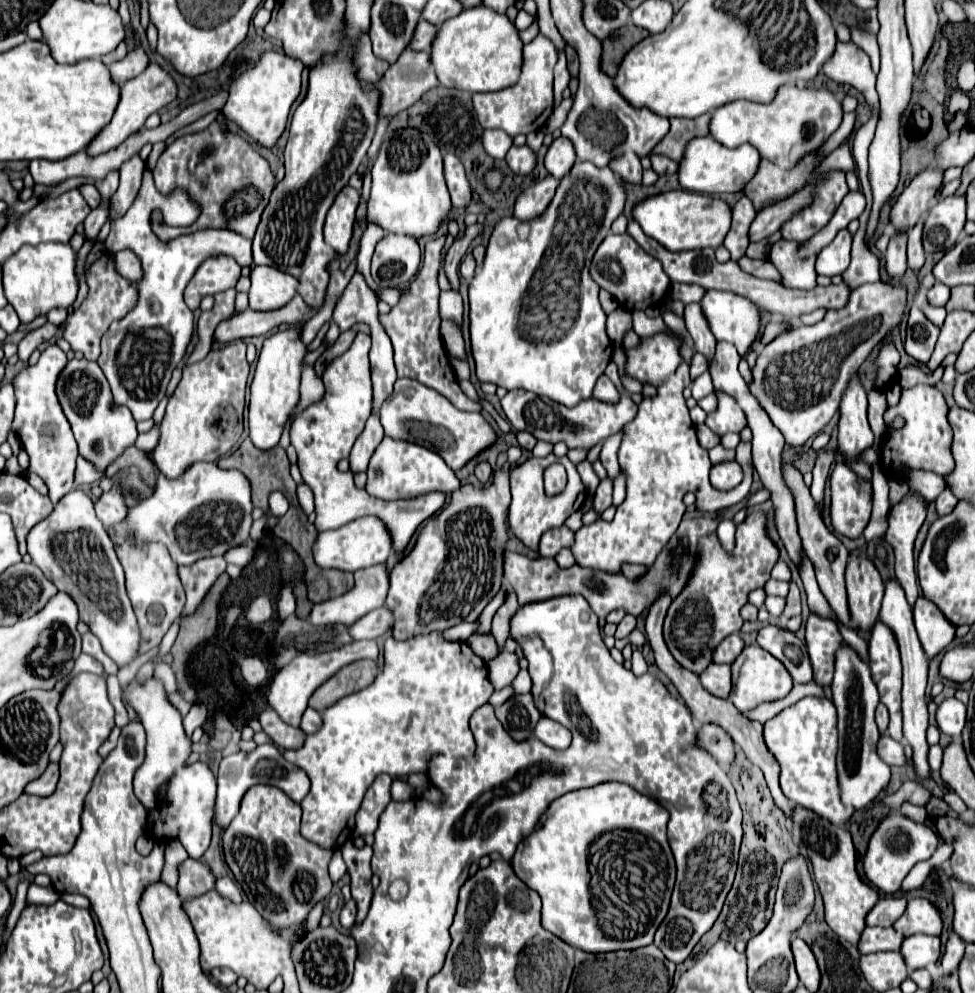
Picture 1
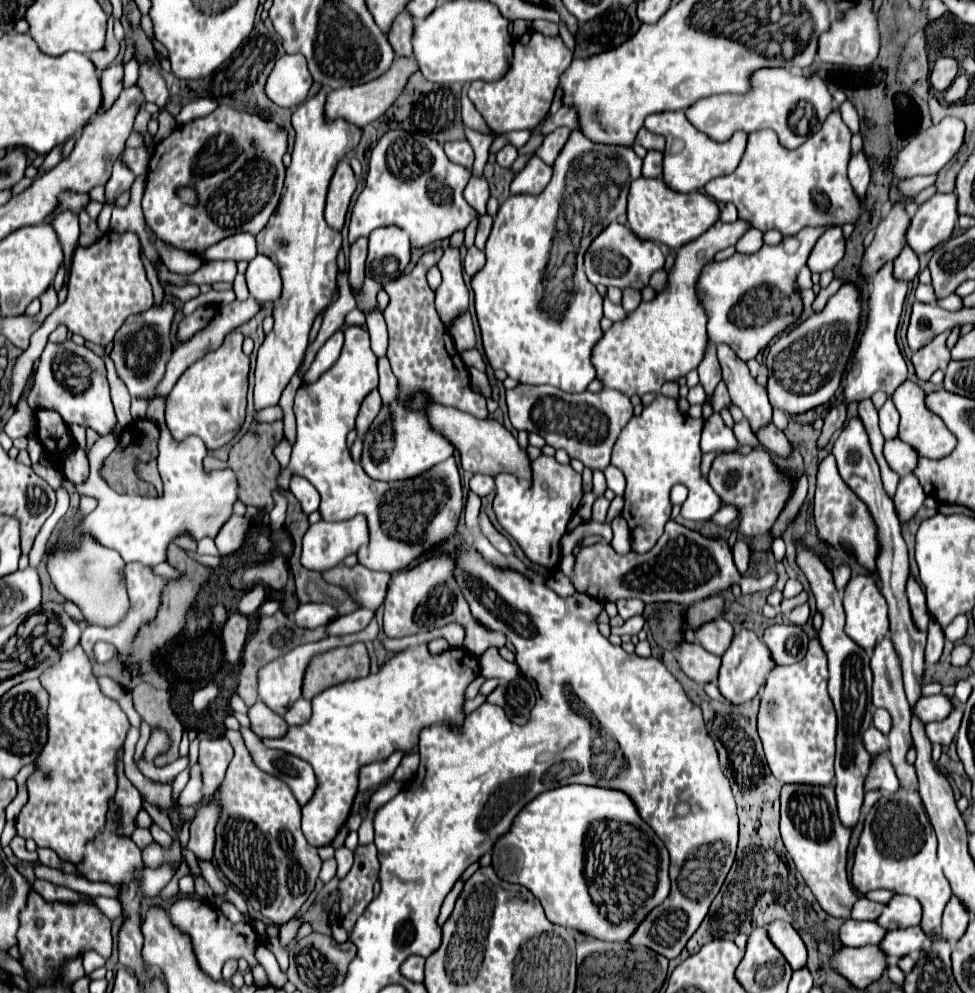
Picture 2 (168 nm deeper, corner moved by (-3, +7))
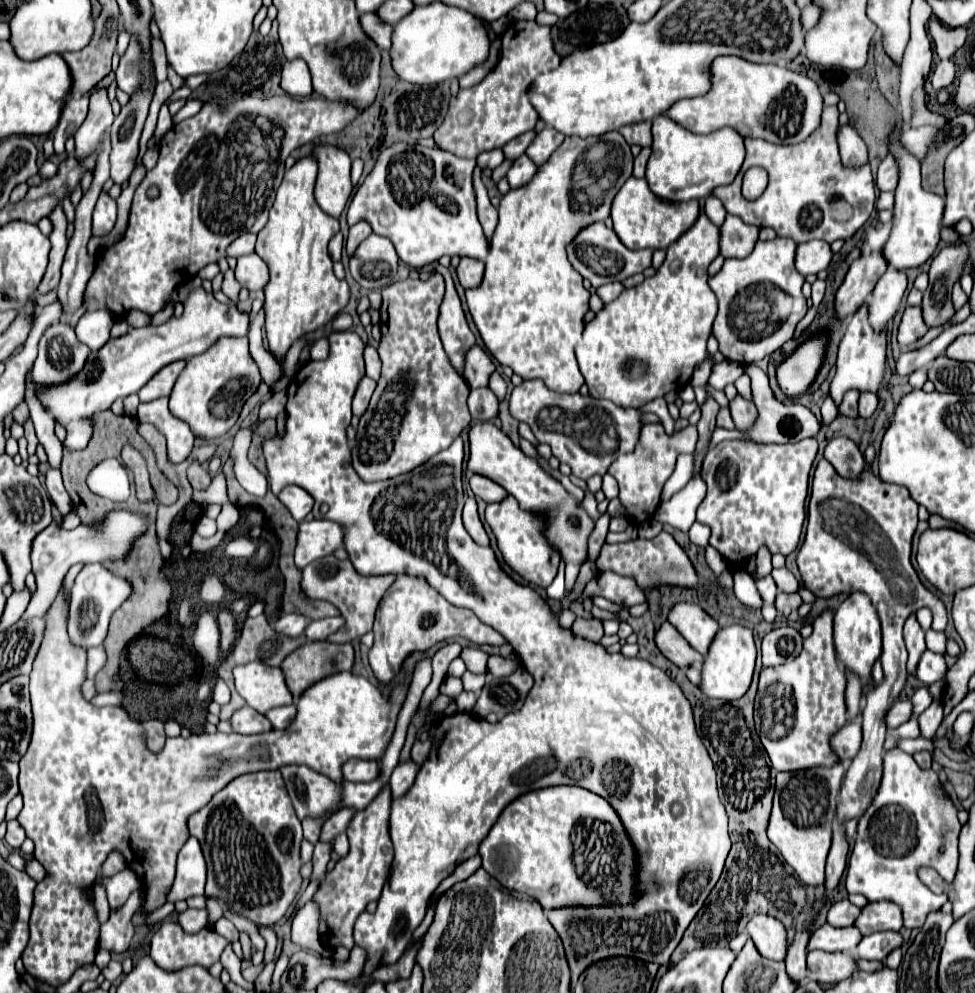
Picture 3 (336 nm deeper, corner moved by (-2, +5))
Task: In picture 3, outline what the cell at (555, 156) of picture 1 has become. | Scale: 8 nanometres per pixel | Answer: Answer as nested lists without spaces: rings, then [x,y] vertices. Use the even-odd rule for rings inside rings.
[[[545,127],[541,133],[535,135],[535,139],[531,141],[531,145],[527,147],[525,155],[535,163],[535,165],[541,165],[543,161],[547,161],[551,157],[551,153],[563,143],[565,135],[551,129],[551,127]]]

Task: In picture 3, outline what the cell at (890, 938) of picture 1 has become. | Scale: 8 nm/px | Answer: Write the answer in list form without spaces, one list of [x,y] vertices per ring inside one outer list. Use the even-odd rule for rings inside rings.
[[[821,925],[819,929],[815,929],[809,937],[807,943],[807,951],[813,949],[821,949],[821,951],[843,951],[849,953],[855,949],[855,945],[859,943],[861,933],[855,933],[853,927],[843,927],[843,929],[835,929],[831,925]]]

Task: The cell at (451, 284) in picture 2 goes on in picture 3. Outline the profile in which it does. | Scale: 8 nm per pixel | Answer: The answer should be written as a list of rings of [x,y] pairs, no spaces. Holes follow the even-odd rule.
[[[437,265],[435,271],[441,273],[445,277],[445,283],[447,283],[447,291],[445,291],[445,299],[443,299],[441,315],[439,315],[439,335],[441,335],[443,349],[449,357],[451,365],[455,367],[455,371],[459,375],[463,375],[465,353],[475,345],[475,335],[471,333],[471,329],[467,325],[463,307],[461,307],[461,299],[455,291],[449,269]]]

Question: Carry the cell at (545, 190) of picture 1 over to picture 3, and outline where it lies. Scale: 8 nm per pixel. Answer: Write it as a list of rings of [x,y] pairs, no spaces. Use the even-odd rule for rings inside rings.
[[[527,155],[517,157],[513,161],[513,165],[511,165],[511,169],[507,171],[507,181],[509,181],[511,189],[525,185],[535,175],[535,171],[537,171],[537,167],[535,167],[535,163]]]

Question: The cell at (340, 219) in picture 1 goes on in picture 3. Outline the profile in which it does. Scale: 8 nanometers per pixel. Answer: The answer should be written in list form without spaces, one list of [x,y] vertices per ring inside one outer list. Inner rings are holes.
[[[327,143],[315,145],[311,155],[317,159],[319,165],[319,173],[315,181],[315,199],[325,213],[339,219],[353,189],[349,177],[351,157],[347,151]]]

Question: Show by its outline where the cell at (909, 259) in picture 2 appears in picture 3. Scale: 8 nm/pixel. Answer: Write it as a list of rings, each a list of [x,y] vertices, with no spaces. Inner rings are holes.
[[[887,269],[879,277],[875,289],[871,291],[871,295],[867,299],[869,325],[875,331],[883,331],[887,327],[887,323],[899,309],[905,289],[907,289],[907,277],[905,277],[905,273],[899,273],[897,269]]]

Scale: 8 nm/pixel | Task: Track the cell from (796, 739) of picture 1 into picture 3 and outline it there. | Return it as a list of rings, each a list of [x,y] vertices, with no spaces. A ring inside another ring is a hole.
[[[825,611],[821,617],[813,621],[813,633],[803,641],[803,651],[787,661],[785,665],[767,667],[759,677],[759,691],[769,689],[773,683],[789,685],[793,691],[795,713],[791,725],[785,725],[785,719],[777,721],[777,717],[757,717],[757,733],[769,759],[777,771],[795,771],[809,769],[815,765],[833,765],[839,759],[831,753],[829,737],[835,729],[841,729],[847,721],[847,705],[845,705],[845,687],[847,677],[837,663],[833,649],[833,613]]]

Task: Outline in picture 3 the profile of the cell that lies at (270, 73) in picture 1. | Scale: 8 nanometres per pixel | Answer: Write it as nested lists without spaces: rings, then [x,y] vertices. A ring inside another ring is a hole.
[[[293,59],[293,61],[287,61],[283,65],[281,87],[291,97],[309,97],[313,93],[309,67],[307,67],[307,63],[303,59]]]

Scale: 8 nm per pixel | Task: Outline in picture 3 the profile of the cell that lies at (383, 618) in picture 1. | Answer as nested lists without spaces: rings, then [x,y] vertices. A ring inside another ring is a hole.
[[[341,617],[317,619],[317,621],[311,621],[311,623],[307,625],[305,637],[307,637],[307,641],[321,641],[321,639],[327,639],[327,635],[335,633],[341,625],[343,625],[343,619],[341,619]]]

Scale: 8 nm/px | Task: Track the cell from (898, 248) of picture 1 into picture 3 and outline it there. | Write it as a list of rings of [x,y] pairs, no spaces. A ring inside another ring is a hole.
[[[863,305],[847,323],[847,331],[839,343],[837,353],[837,369],[835,377],[831,381],[831,397],[839,405],[843,399],[843,393],[847,389],[859,389],[859,391],[873,391],[877,393],[885,375],[885,361],[887,361],[887,337],[883,333],[875,333],[867,321],[867,307]]]

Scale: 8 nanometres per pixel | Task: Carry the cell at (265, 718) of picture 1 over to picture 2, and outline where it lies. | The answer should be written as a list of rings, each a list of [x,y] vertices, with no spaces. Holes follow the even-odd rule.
[[[262,701],[250,707],[248,717],[252,721],[252,731],[264,739],[284,737],[288,733],[288,723],[284,721],[284,717],[272,713],[268,707],[264,707]]]

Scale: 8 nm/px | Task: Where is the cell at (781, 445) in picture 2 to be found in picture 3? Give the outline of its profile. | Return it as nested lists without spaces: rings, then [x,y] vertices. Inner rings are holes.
[[[737,395],[733,401],[729,401],[729,411],[731,411],[735,427],[741,431],[751,427],[751,421],[755,421],[755,405],[751,405],[751,401],[747,401],[741,395]]]

